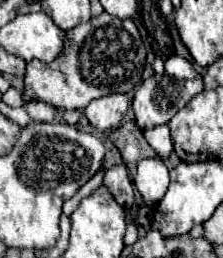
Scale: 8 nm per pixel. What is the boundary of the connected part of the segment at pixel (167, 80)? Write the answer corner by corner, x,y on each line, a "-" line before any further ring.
153,75
141,83
133,97
135,123
141,131
165,125
197,93
203,91
203,79
175,79
171,75

